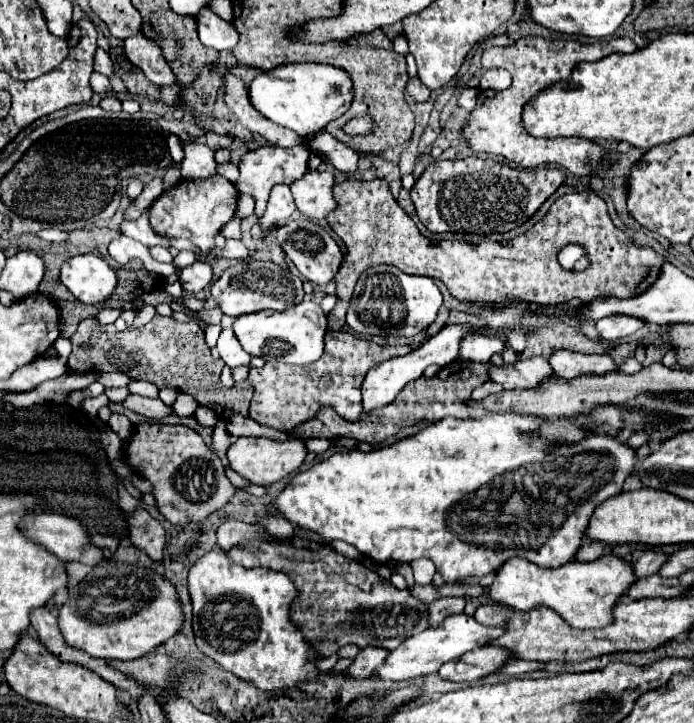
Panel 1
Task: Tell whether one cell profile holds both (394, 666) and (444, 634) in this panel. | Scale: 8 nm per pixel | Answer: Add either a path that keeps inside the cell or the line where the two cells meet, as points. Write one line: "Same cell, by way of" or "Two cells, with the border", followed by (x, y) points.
Same cell, by way of (418, 647)

